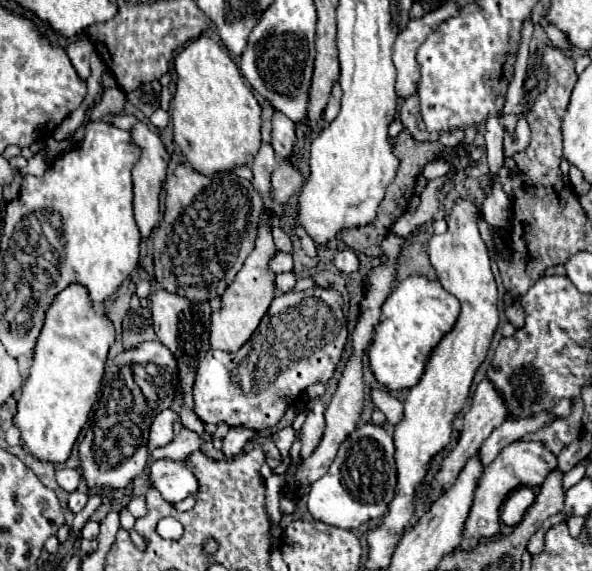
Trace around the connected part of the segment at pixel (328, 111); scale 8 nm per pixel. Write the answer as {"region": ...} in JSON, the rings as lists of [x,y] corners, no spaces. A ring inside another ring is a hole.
{"region":[[[334,85],[334,89],[332,89],[332,97],[330,97],[330,101],[328,101],[326,109],[324,109],[324,121],[330,123],[332,119],[336,119],[338,111],[340,111],[340,97],[342,97],[340,85]]]}

